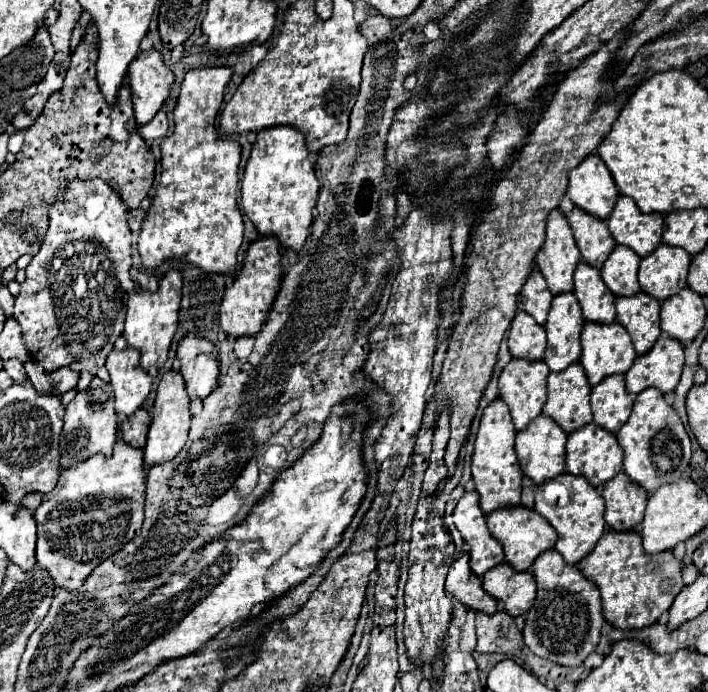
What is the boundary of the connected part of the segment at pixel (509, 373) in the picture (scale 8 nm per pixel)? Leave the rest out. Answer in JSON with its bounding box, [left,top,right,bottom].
[498,359,550,429]

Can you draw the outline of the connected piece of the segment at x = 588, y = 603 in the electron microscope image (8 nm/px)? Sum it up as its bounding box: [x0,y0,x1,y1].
[522,549,604,665]

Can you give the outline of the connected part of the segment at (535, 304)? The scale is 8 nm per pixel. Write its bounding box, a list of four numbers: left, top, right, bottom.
[520,269,552,325]

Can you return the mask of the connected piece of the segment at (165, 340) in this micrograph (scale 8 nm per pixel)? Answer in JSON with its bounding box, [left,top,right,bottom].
[122,270,182,371]

